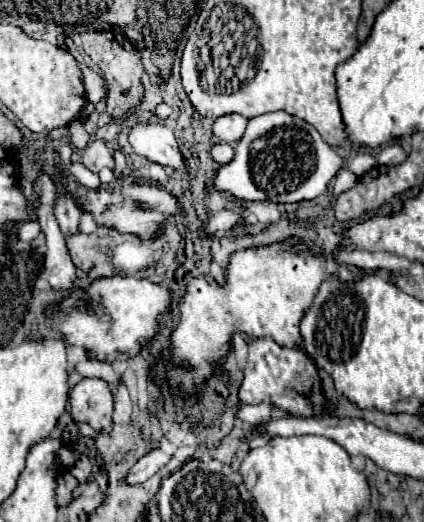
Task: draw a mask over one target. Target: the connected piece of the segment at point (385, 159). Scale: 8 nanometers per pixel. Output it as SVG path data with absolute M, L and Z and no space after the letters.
M395 143L395 145L385 145L375 157L377 157L379 165L399 165L405 161L407 155L405 155L403 147Z

